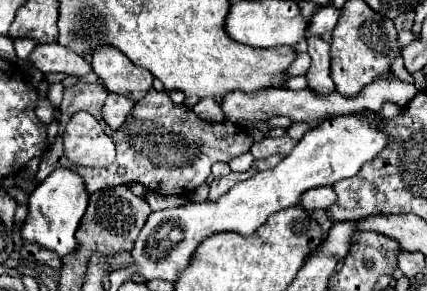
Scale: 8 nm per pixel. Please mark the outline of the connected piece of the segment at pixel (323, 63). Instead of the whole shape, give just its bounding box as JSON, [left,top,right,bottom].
[307,36,335,94]

